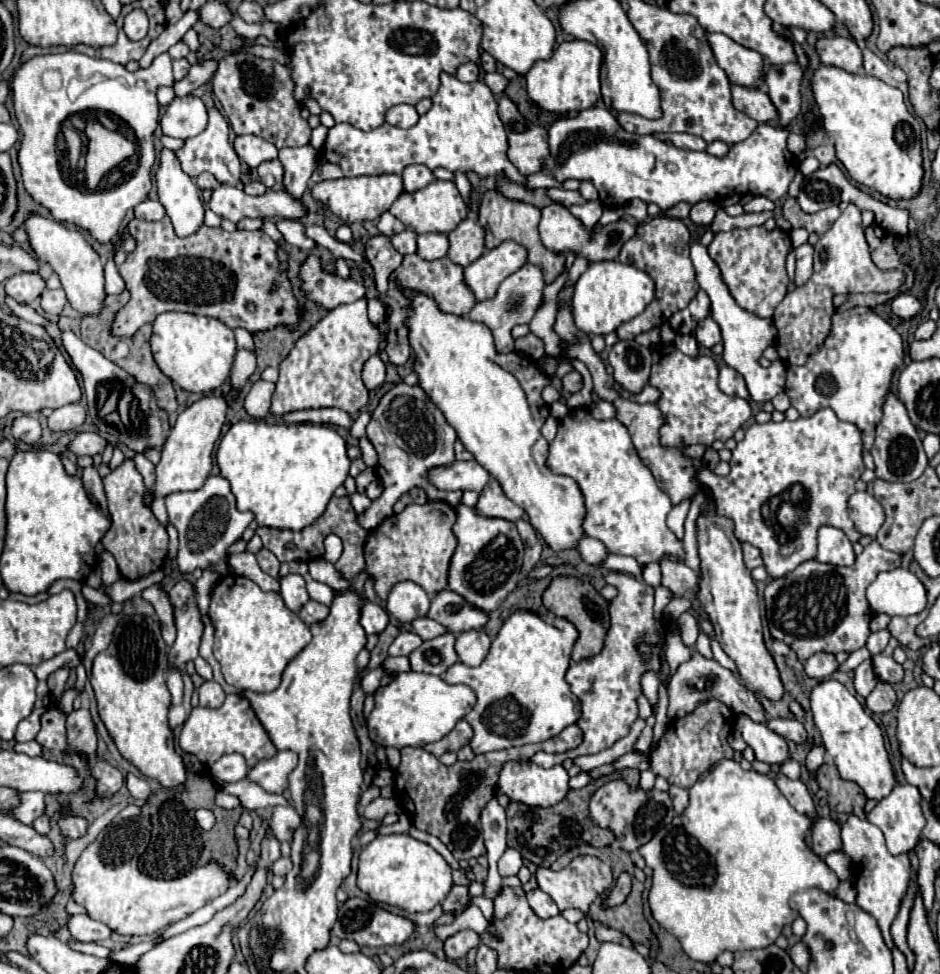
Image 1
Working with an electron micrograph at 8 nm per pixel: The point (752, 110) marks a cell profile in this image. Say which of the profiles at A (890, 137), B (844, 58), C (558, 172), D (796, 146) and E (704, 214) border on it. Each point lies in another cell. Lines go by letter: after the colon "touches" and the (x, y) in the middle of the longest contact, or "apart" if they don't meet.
A: apart
B: apart
C: touches (766, 122)
D: apart
E: apart

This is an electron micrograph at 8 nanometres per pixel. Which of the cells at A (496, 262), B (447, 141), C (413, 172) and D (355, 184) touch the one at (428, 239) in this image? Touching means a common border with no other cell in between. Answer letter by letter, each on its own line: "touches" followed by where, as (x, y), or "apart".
A: apart
B: apart
C: apart
D: apart

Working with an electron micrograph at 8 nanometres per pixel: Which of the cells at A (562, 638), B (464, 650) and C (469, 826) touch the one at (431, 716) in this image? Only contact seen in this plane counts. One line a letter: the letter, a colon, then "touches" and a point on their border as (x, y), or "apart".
A: touches (468, 686)
B: apart
C: touches (412, 746)

